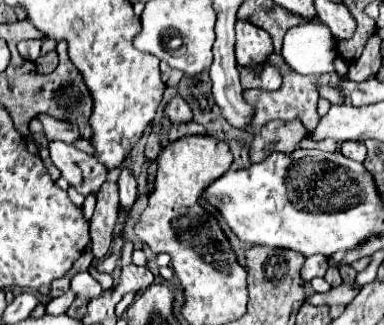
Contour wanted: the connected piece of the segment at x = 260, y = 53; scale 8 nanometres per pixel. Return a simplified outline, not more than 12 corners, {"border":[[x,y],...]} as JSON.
{"border":[[237,19],[239,65],[265,63],[273,51],[267,31]]}

